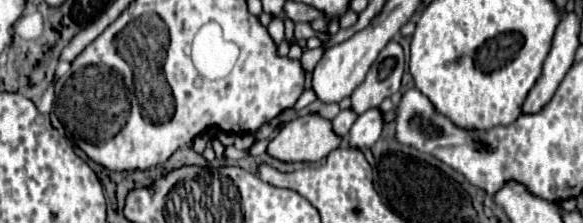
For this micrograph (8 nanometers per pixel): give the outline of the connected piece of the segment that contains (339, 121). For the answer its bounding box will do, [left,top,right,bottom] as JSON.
[333,110,357,138]

